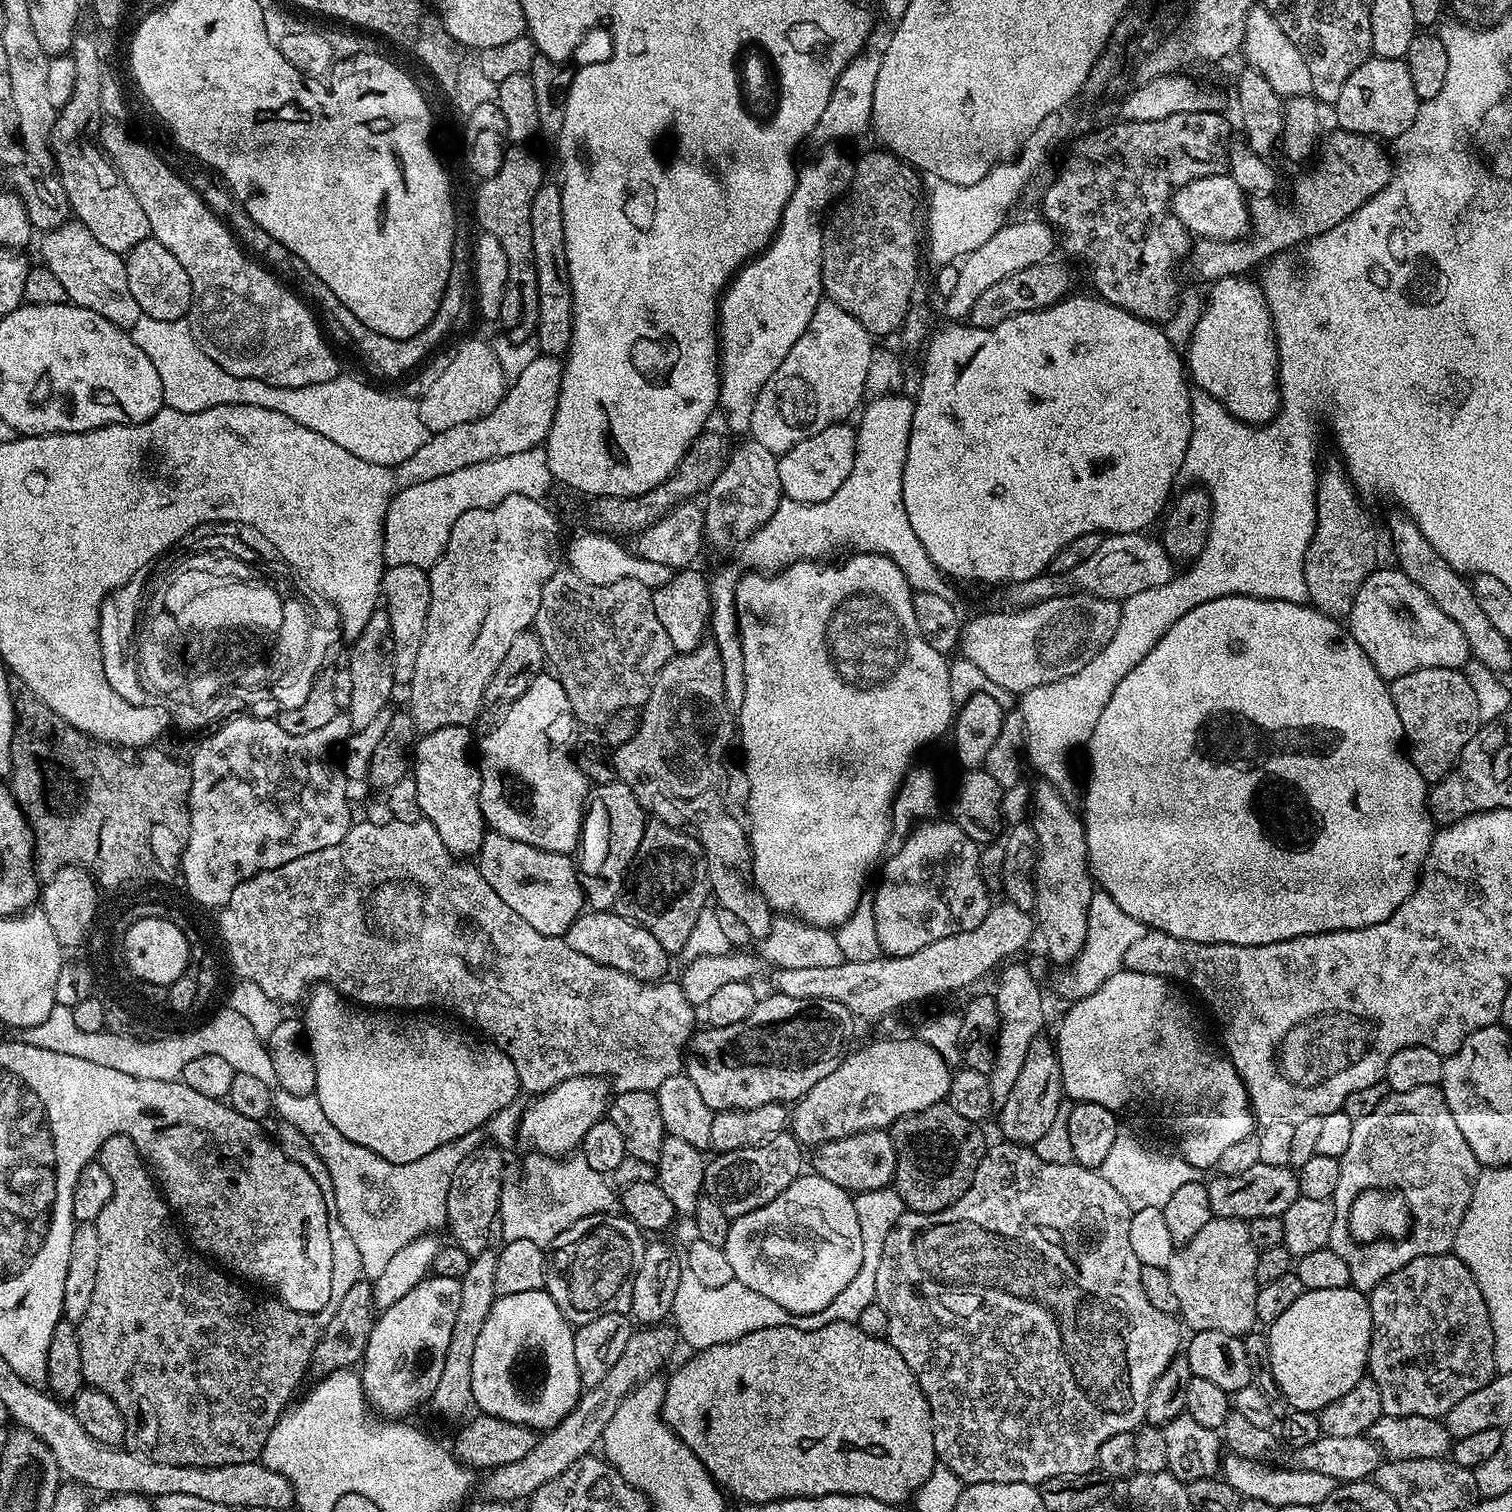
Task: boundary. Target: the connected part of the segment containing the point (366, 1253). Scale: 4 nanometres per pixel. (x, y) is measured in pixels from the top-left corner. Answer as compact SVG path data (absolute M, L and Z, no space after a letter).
M277 1091L274 1112L281 1116L284 1124L297 1128L308 1139L318 1158L322 1158L334 1186L331 1207L355 1243L358 1255L362 1257L364 1276L369 1281L382 1274L390 1258L394 1258L406 1242L414 1242L414 1238L445 1227L448 1218L446 1198L450 1194L454 1170L458 1170L462 1158L469 1156L482 1143L481 1133L474 1131L438 1146L438 1150L430 1150L430 1154L418 1158L418 1162L395 1164L338 1134L338 1128L326 1118L315 1094L295 1096Z

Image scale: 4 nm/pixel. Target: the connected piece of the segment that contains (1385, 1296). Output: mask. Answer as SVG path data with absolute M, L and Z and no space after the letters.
M1454 1254L1442 1256L1419 1256L1414 1258L1414 1262L1406 1262L1394 1274L1390 1274L1378 1286L1374 1286L1368 1296L1368 1305L1372 1315L1372 1337L1368 1347L1368 1367L1367 1375L1372 1377L1374 1382L1378 1382L1378 1394L1382 1394L1382 1410L1385 1416L1435 1416L1443 1418L1450 1410L1450 1406L1455 1406L1462 1402L1469 1394L1474 1394L1474 1390L1482 1390L1497 1375L1496 1363L1494 1362L1494 1330L1490 1322L1490 1314L1486 1310L1486 1302L1482 1298L1482 1290L1478 1290L1478 1282L1474 1282L1474 1274L1460 1259Z

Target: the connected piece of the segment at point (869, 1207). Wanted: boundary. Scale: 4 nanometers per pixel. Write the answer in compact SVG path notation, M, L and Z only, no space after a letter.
M892 1186L879 1188L878 1190L870 1190L869 1192L857 1192L854 1196L854 1203L856 1213L858 1214L858 1222L862 1226L862 1238L866 1242L864 1245L862 1266L858 1270L858 1274L854 1276L854 1282L850 1282L850 1286L846 1286L846 1290L842 1290L842 1294L838 1294L838 1298L834 1298L834 1302L830 1302L830 1306L826 1306L814 1314L793 1316L791 1312L787 1312L782 1306L778 1306L778 1302L774 1302L771 1298L766 1298L762 1294L758 1294L758 1290L750 1290L750 1286L742 1286L742 1282L738 1282L737 1280L726 1282L726 1286L702 1286L702 1282L698 1282L697 1276L690 1274L690 1270L687 1266L684 1266L680 1270L678 1294L674 1294L674 1306L672 1307L671 1314L671 1319L674 1321L679 1339L683 1343L685 1340L692 1347L692 1350L699 1350L709 1348L710 1346L725 1344L726 1342L734 1342L746 1334L754 1334L754 1330L766 1330L770 1326L793 1324L798 1330L805 1332L806 1330L814 1330L818 1326L826 1326L830 1322L838 1322L839 1320L859 1321L862 1310L866 1310L866 1306L876 1303L878 1262L882 1258L884 1239L890 1234L890 1230L896 1225L898 1218L902 1218L902 1214L906 1209L902 1198L897 1194L895 1187Z

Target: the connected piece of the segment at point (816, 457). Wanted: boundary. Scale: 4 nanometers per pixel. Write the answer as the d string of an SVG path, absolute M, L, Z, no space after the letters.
M848 422L832 424L814 437L816 452L793 450L779 457L778 475L781 478L781 490L787 499L803 504L826 502L838 491L838 486L850 478L856 453L856 428Z

